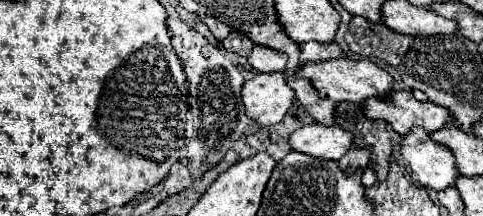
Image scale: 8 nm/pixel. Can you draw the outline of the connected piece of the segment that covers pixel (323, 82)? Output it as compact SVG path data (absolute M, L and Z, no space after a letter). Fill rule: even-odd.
M337 58L337 60L327 60L327 62L307 62L305 68L301 68L301 76L311 80L311 84L321 92L321 96L331 98L335 102L355 102L363 104L367 98L387 98L393 86L393 76L379 68L375 62L361 58L361 60L351 60L351 58Z

